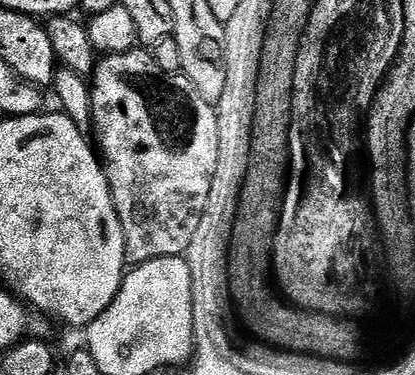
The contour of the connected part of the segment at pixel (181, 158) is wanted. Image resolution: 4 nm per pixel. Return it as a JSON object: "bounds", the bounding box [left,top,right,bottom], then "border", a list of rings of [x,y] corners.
{"bounds":[89,50,217,265],"border":[[[147,50],[104,55],[96,63],[89,83],[93,136],[123,227],[127,260],[137,265],[153,258],[183,256],[201,226],[217,166],[217,114],[212,101],[201,98],[187,76],[161,70]]]}

